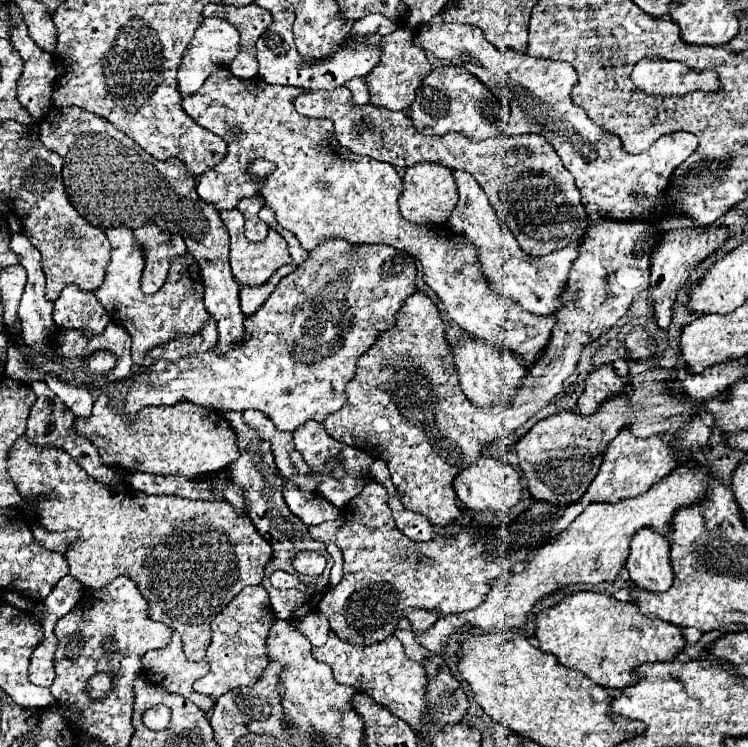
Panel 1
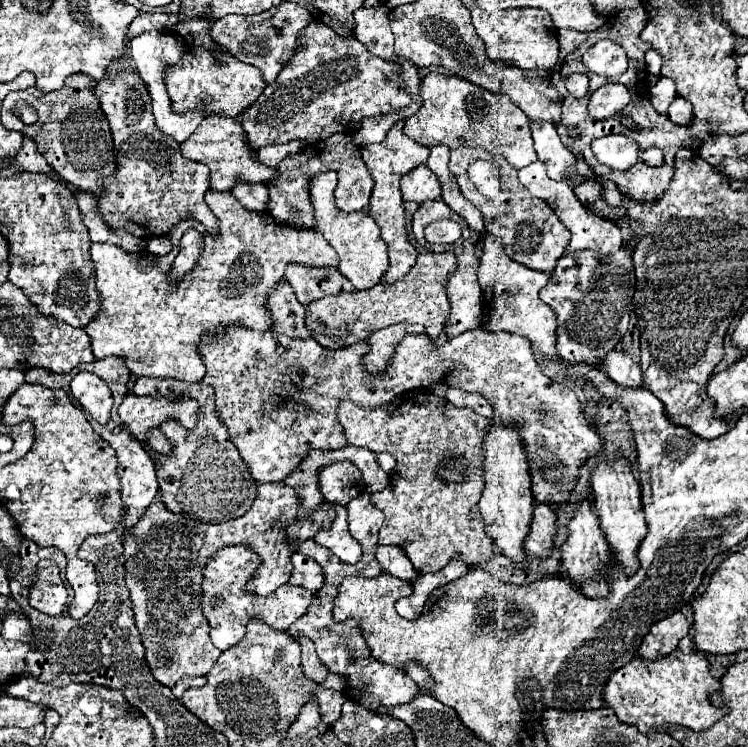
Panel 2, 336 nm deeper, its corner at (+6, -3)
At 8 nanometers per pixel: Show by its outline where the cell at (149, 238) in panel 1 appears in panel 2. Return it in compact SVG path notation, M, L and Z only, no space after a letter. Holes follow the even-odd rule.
M189 229L183 237L181 237L181 245L179 245L179 255L175 257L171 269L169 269L169 279L173 283L179 283L183 279L183 275L189 275L189 271L193 271L193 267L197 265L197 259L203 253L203 235L195 229Z

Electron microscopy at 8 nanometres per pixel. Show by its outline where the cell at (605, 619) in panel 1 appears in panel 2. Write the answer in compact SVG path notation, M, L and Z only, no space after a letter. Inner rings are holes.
M681 649L671 651L665 657L657 657L653 661L645 659L645 657L633 657L627 665L623 665L621 669L617 669L605 683L603 689L603 701L607 703L607 707L611 707L617 717L623 723L631 723L635 727L639 727L639 731L649 731L651 727L657 731L665 731L669 723L675 725L685 725L693 731L701 731L711 727L715 721L719 721L725 711L717 709L709 703L709 695L719 691L719 681L711 675L709 671L709 661L705 659L705 655L701 651L693 651L693 653L683 653Z

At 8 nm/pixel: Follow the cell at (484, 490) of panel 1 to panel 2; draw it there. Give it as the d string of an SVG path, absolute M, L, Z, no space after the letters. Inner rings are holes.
M535 503L529 533L525 537L525 551L537 557L547 557L553 547L555 513L547 503Z

